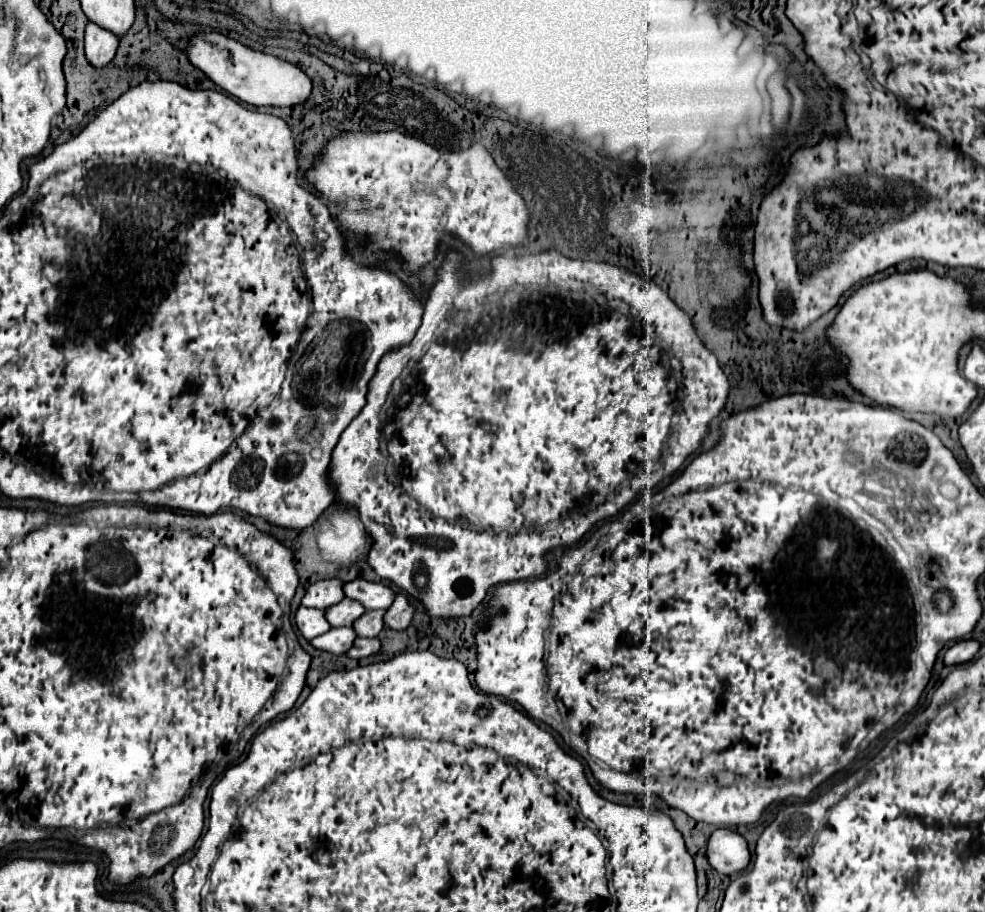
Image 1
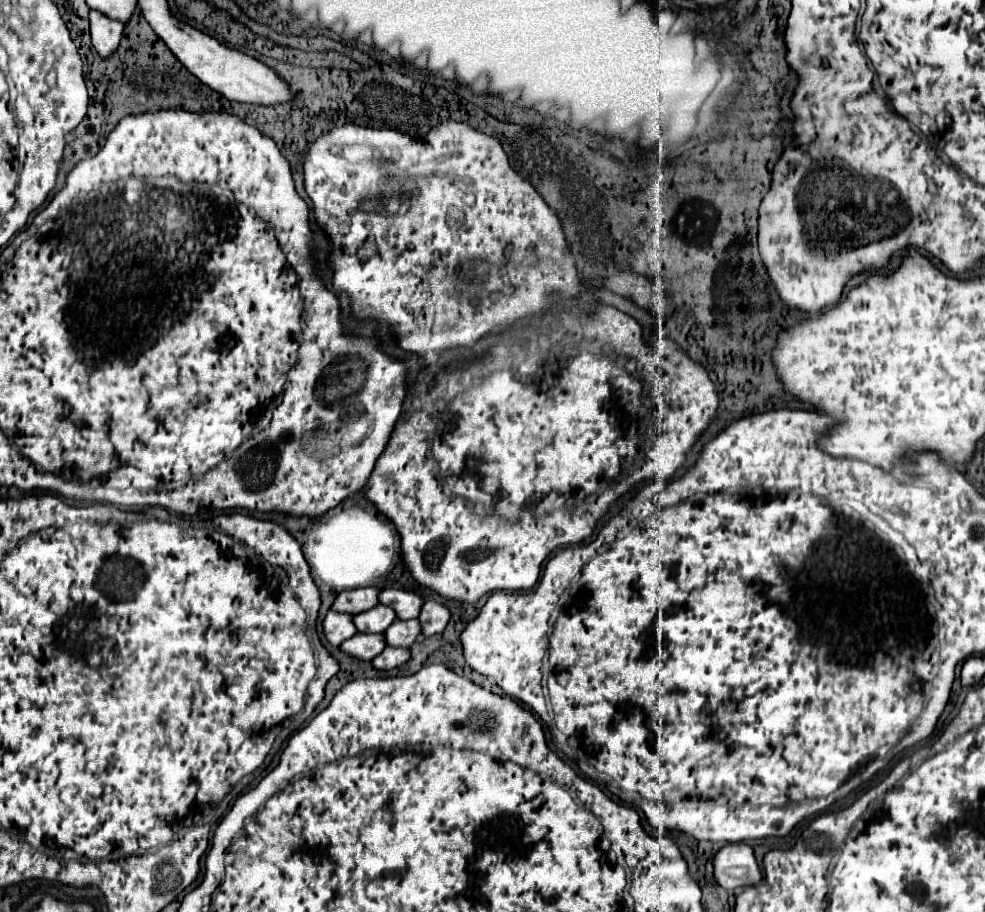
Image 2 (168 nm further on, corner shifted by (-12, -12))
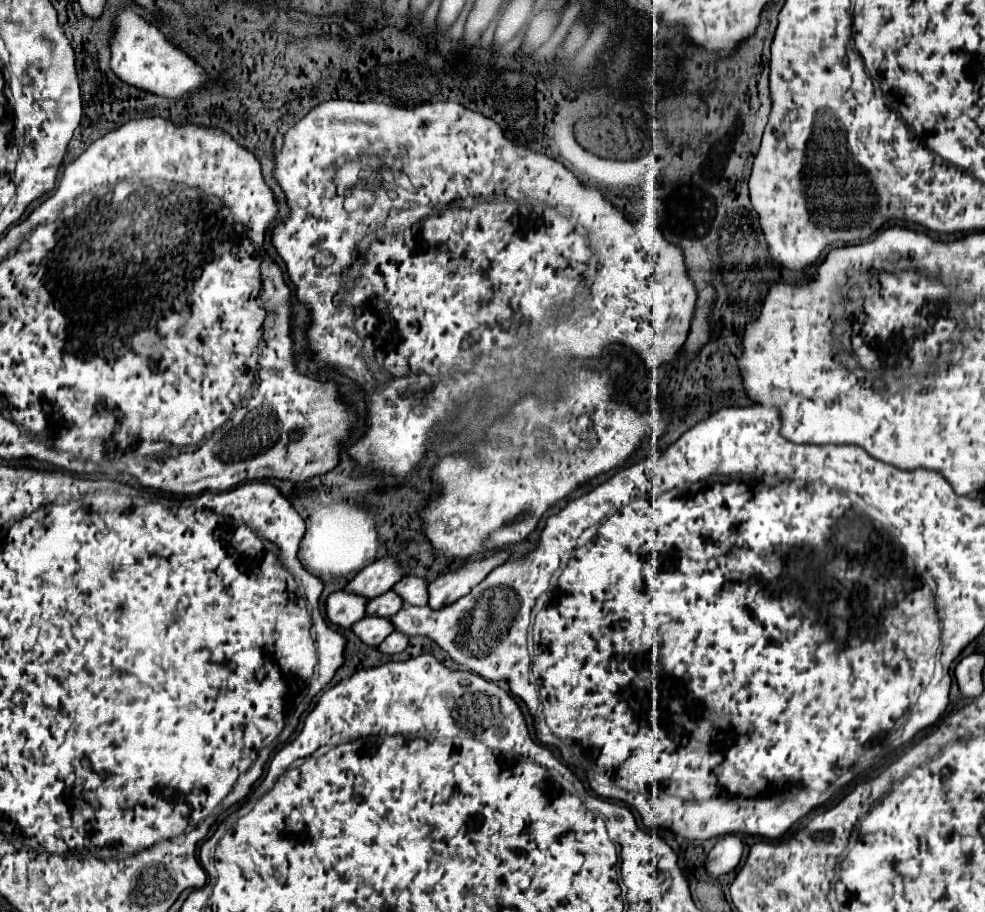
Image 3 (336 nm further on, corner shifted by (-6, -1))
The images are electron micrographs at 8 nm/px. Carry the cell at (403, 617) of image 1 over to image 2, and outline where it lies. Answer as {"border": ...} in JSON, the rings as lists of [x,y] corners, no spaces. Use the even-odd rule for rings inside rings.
{"border":[[[426,601],[418,619],[422,623],[424,635],[436,635],[446,629],[446,625],[450,621],[450,611],[438,601]]]}

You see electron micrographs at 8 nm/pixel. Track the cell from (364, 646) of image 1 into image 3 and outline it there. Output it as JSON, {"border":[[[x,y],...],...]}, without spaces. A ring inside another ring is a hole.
{"border":[[[392,632],[380,646],[378,650],[382,654],[398,654],[398,652],[404,652],[408,646],[408,636],[400,634],[400,632]]]}

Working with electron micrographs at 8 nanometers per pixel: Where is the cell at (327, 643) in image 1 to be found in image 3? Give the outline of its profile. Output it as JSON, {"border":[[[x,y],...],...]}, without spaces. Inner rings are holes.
{"border":[[[364,616],[356,624],[352,624],[352,632],[368,646],[378,646],[388,634],[394,632],[388,618],[378,616]]]}

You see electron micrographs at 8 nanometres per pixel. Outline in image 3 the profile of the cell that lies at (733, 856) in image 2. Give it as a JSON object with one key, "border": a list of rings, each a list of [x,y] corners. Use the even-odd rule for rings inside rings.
{"border":[[[728,834],[720,838],[706,858],[706,864],[704,864],[706,872],[712,876],[724,876],[732,872],[740,864],[742,852],[744,852],[742,840],[736,834]]]}

